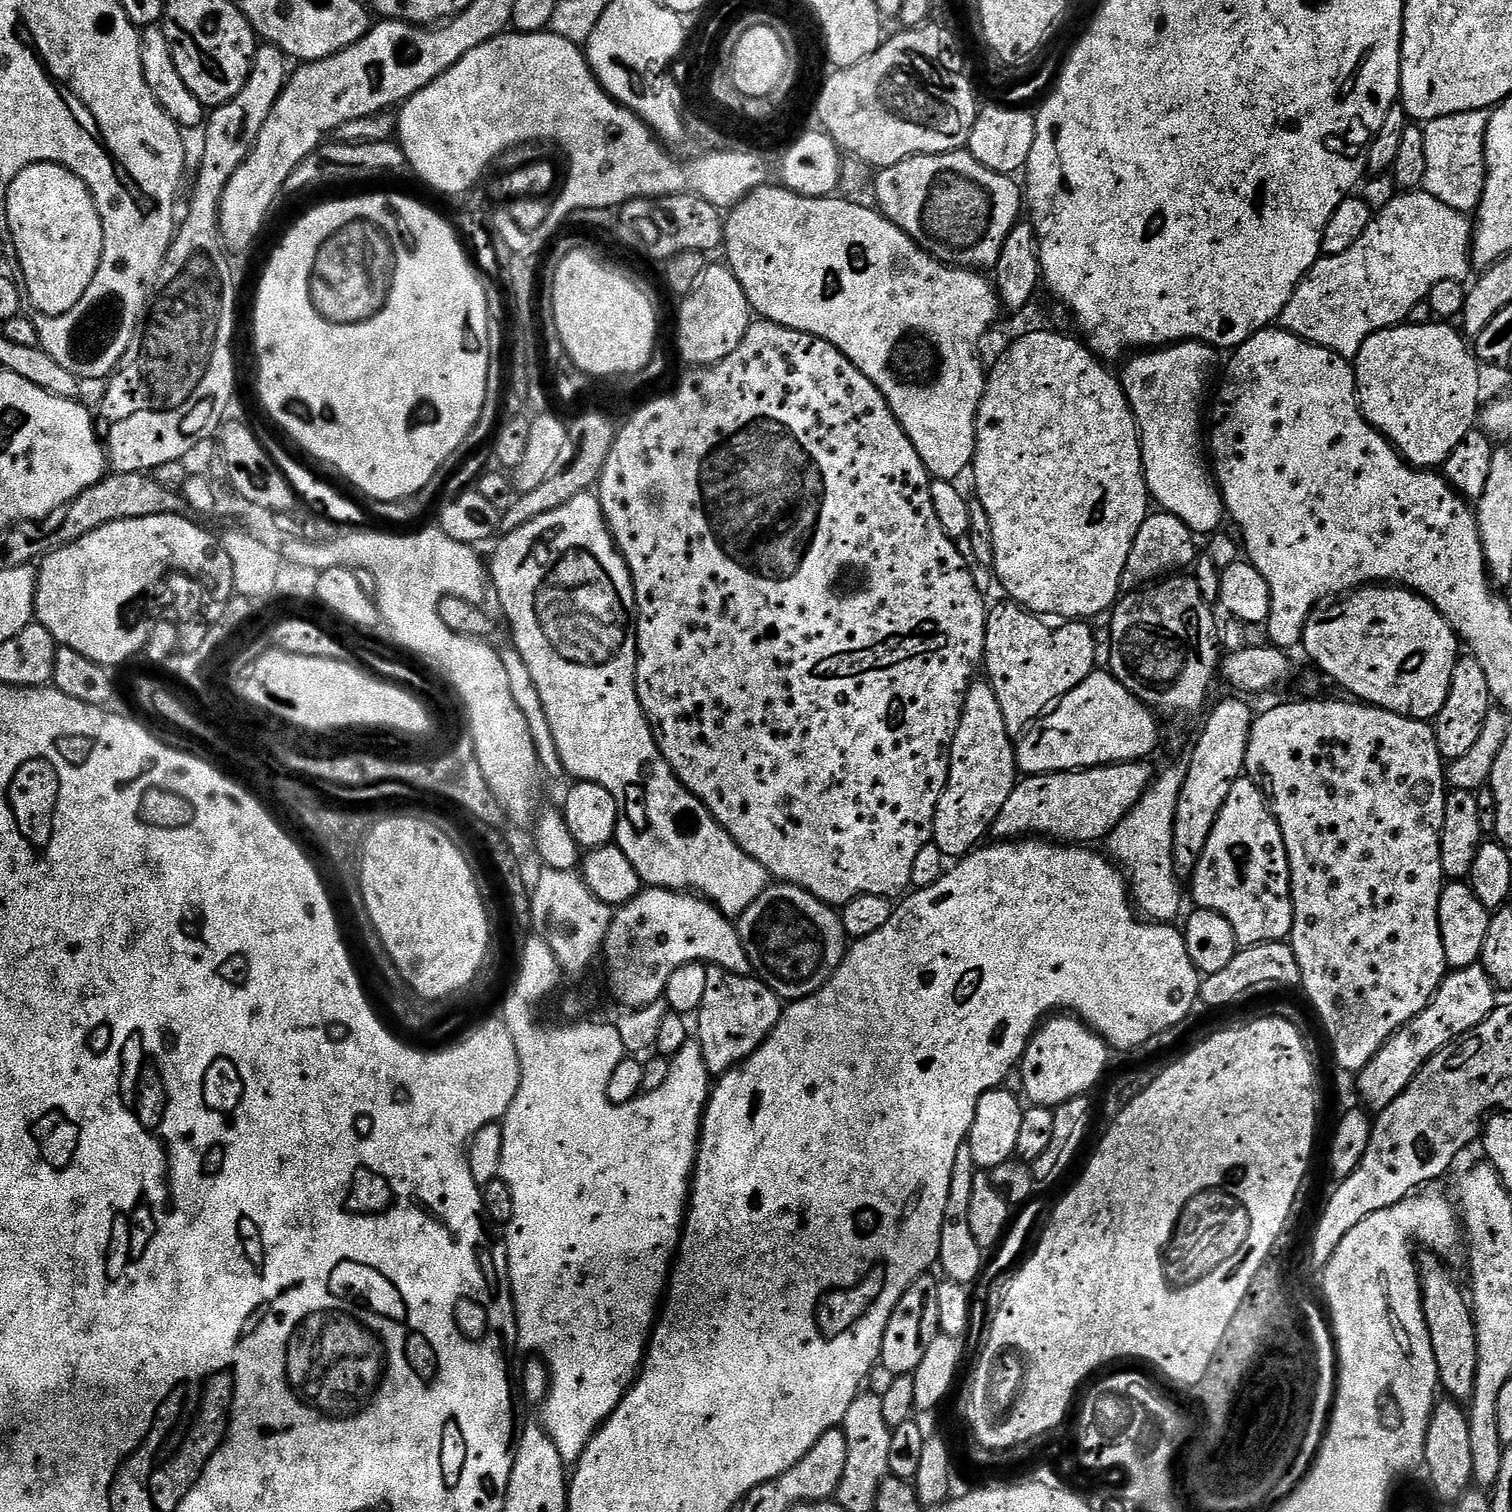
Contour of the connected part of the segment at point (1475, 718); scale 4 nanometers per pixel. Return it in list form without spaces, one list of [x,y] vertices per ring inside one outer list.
[[[1470,654],[1461,655],[1454,666],[1454,678],[1450,682],[1450,694],[1446,698],[1446,706],[1442,706],[1434,721],[1438,750],[1444,761],[1458,760],[1473,749],[1482,735],[1487,714],[1493,708],[1494,701],[1490,694],[1490,685],[1486,682],[1486,673],[1482,670],[1482,662],[1478,662]]]

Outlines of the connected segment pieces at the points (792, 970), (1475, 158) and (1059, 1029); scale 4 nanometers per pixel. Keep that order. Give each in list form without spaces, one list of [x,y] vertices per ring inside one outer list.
[[[773,883],[738,918],[740,941],[752,963],[752,971],[770,990],[774,990],[781,1001],[791,1002],[813,996],[840,967],[846,951],[844,926],[829,905],[823,904],[806,890],[792,884]]]
[[[1484,109],[1482,111],[1459,112],[1454,115],[1440,116],[1438,119],[1429,120],[1423,127],[1426,134],[1426,178],[1423,189],[1445,202],[1446,206],[1459,212],[1473,213],[1480,205],[1484,196],[1487,168],[1485,166],[1485,134],[1488,130],[1491,113]]]
[[[1072,1014],[1053,1015],[1037,1028],[1024,1052],[1023,1060],[1018,1065],[1018,1077],[1020,1076],[1021,1082],[1024,1083],[1023,1095],[1026,1100],[1028,1095],[1027,1103],[1056,1110],[1059,1109],[1059,1104],[1067,1105],[1070,1098],[1091,1093],[1091,1088],[1103,1078],[1104,1071],[1108,1068],[1108,1055],[1110,1055],[1110,1049],[1104,1039],[1093,1032],[1083,1020]]]

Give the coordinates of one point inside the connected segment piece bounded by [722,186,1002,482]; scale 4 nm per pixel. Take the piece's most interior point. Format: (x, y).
(842, 272)

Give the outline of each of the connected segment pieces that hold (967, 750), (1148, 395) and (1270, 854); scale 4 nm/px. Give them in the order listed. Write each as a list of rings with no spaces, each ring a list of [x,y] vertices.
[[[977,678],[972,681],[972,688],[968,692],[964,708],[960,711],[958,730],[954,734],[952,749],[948,752],[948,781],[942,790],[942,798],[938,798],[932,843],[938,846],[938,850],[942,850],[945,858],[967,856],[985,839],[983,836],[987,832],[993,831],[998,814],[1002,806],[1006,806],[1006,798],[1010,798],[1017,783],[1014,738],[1006,730],[1006,718],[1002,718],[1002,706],[998,706],[998,694],[994,694],[992,685],[987,679]]]
[[[1182,340],[1178,344],[1169,344],[1155,350],[1144,350],[1133,355],[1122,372],[1124,393],[1136,416],[1140,427],[1140,449],[1144,463],[1144,477],[1148,495],[1156,500],[1163,511],[1178,518],[1193,534],[1213,534],[1221,531],[1223,520],[1226,520],[1224,498],[1220,495],[1209,457],[1206,455],[1206,432],[1200,419],[1204,416],[1204,395],[1208,392],[1208,383],[1216,372],[1217,349],[1198,340]]]
[[[1242,778],[1234,782],[1214,826],[1203,852],[1199,853],[1192,879],[1192,896],[1195,907],[1213,908],[1230,926],[1234,926],[1237,945],[1249,948],[1255,944],[1274,944],[1284,942],[1291,937],[1292,924],[1296,921],[1292,909],[1292,879],[1290,862],[1278,826],[1276,816],[1268,797],[1260,785],[1251,778]]]

